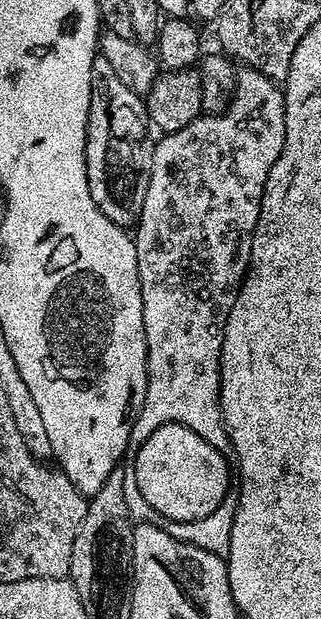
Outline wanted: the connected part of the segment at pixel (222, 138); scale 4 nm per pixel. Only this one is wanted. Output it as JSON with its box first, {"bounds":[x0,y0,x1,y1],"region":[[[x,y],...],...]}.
{"bounds":[125,67,286,457],"region":[[[245,67],[237,70],[237,88],[230,104],[222,113],[206,113],[198,117],[188,127],[180,127],[180,131],[168,133],[157,138],[152,159],[152,171],[148,191],[144,195],[144,207],[133,234],[138,260],[138,274],[142,288],[142,306],[144,307],[144,335],[146,336],[146,362],[148,363],[148,383],[142,409],[138,418],[134,420],[132,435],[128,439],[125,457],[134,457],[136,445],[146,439],[152,439],[151,434],[164,429],[164,427],[184,427],[194,431],[198,438],[212,445],[223,454],[231,452],[230,440],[227,429],[222,425],[222,412],[220,411],[220,351],[224,343],[224,327],[228,323],[228,315],[232,311],[232,303],[236,299],[238,289],[242,286],[242,279],[246,275],[246,267],[250,263],[250,244],[256,227],[256,219],[260,215],[260,203],[264,195],[264,183],[268,183],[268,171],[280,159],[280,151],[284,147],[286,138],[286,95],[280,88],[279,82],[260,75],[260,71]]]}

